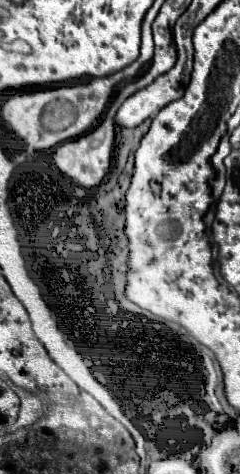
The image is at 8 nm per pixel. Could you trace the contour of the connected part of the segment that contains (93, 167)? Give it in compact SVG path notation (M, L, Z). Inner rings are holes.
M151 65L149 69L151 69L151 73L145 73L145 75L141 75L139 79L135 79L135 81L131 81L131 83L127 83L125 87L119 89L119 93L117 93L115 99L111 101L111 105L109 105L109 109L107 109L103 121L99 123L99 127L95 127L93 131L89 131L89 133L83 135L83 137L77 137L77 139L71 139L71 141L61 143L61 145L55 149L53 159L55 159L55 165L59 167L61 173L65 173L65 175L71 177L75 183L79 183L81 187L87 187L87 189L89 189L89 187L95 187L95 185L99 185L99 183L103 181L103 177L109 173L109 167L111 167L113 143L115 143L115 113L117 113L119 105L121 105L129 95L133 95L135 91L139 91L139 89L143 89L145 85L149 85L151 81L155 81L155 73L159 73L159 65Z

